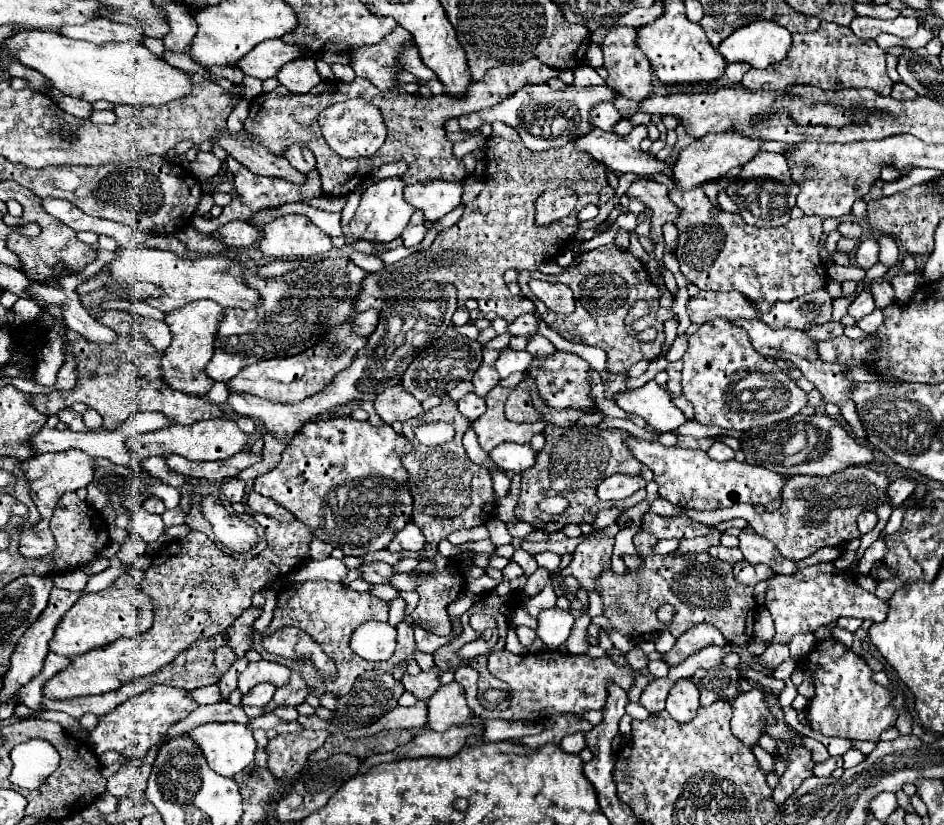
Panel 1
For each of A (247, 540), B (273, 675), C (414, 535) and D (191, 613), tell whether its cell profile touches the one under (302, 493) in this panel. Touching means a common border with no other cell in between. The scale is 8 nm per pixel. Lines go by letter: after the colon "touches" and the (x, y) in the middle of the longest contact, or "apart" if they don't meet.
A: apart
B: apart
C: touches (397, 532)
D: touches (304, 524)

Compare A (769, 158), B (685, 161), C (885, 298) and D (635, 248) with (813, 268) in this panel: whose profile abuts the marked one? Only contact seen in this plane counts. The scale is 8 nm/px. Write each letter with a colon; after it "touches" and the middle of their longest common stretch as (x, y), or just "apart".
A: touches (760, 226)
B: touches (688, 189)
C: apart
D: apart

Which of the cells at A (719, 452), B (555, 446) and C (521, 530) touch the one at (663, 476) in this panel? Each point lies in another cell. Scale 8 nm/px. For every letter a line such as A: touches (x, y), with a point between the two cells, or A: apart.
A: touches (718, 460)
B: touches (633, 454)
C: apart

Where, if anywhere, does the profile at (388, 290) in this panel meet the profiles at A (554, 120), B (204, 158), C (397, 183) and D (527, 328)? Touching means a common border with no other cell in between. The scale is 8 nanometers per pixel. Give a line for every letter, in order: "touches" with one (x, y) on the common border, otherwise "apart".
A: touches (524, 143)
B: apart
C: apart
D: touches (520, 315)

